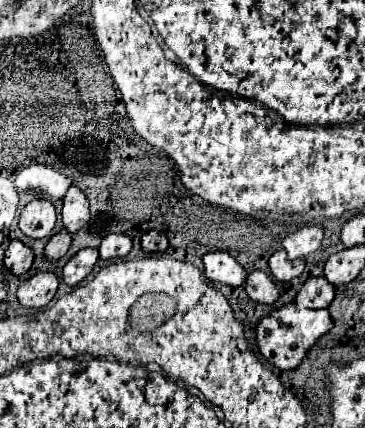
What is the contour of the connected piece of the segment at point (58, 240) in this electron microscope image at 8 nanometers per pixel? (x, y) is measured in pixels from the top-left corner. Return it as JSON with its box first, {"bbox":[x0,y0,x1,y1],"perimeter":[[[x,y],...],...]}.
{"bbox":[44,231,70,261],"perimeter":[[[60,231],[56,235],[52,235],[52,239],[46,243],[44,247],[44,257],[48,261],[58,261],[66,255],[66,251],[70,249],[70,233],[68,231]]]}

